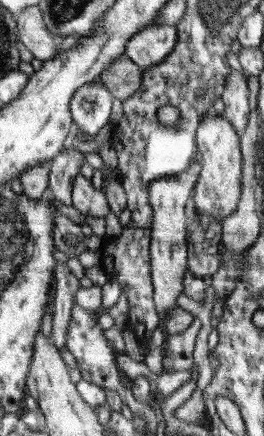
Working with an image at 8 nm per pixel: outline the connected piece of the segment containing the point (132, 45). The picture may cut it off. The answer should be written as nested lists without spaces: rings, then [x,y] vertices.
[[[153,24],[137,32],[126,44],[127,57],[143,69],[156,66],[174,51],[178,35],[175,26]]]

